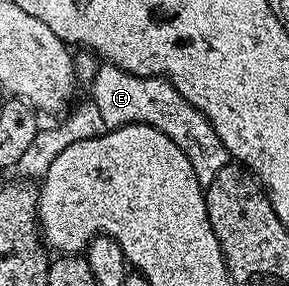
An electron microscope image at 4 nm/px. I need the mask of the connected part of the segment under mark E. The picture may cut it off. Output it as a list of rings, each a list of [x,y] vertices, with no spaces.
[[[105,62],[98,67],[90,88],[90,101],[98,105],[108,129],[141,123],[166,133],[166,137],[170,137],[170,141],[174,141],[174,145],[186,153],[186,161],[190,161],[190,169],[194,169],[194,177],[198,177],[201,187],[208,187],[216,174],[229,163],[226,145],[218,133],[214,133],[208,118],[194,109],[194,105],[190,105],[190,101],[186,101],[186,97],[182,97],[182,93],[178,93],[178,89],[174,89],[174,85],[167,79],[155,75],[135,75]]]

